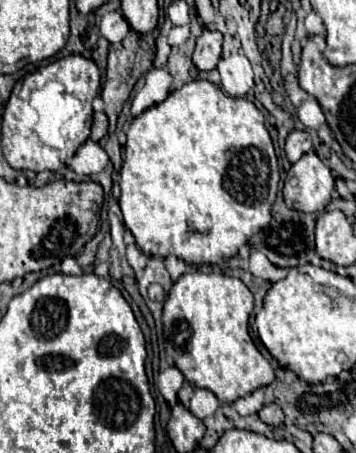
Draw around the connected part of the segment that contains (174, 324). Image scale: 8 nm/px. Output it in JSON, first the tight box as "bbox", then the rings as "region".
{"bbox":[163,271,275,405],"region":[[[195,271],[179,277],[163,305],[167,355],[193,387],[213,391],[221,405],[275,381],[271,363],[259,353],[249,335],[251,311],[253,295],[239,279]]]}

